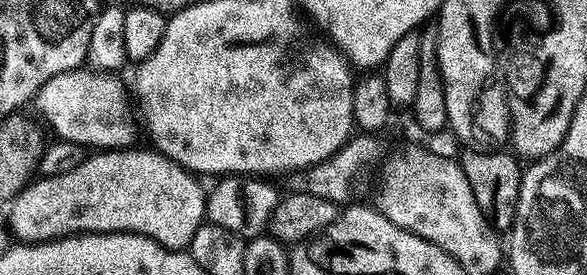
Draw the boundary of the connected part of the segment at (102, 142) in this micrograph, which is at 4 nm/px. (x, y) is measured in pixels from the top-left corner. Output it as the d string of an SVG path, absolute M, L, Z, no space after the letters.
M88 66L54 74L54 78L50 78L50 82L43 84L36 92L35 111L41 121L46 120L52 126L61 140L78 142L89 150L131 149L132 139L136 136L137 117L129 89L128 92L124 89L120 78L119 75L93 70Z

